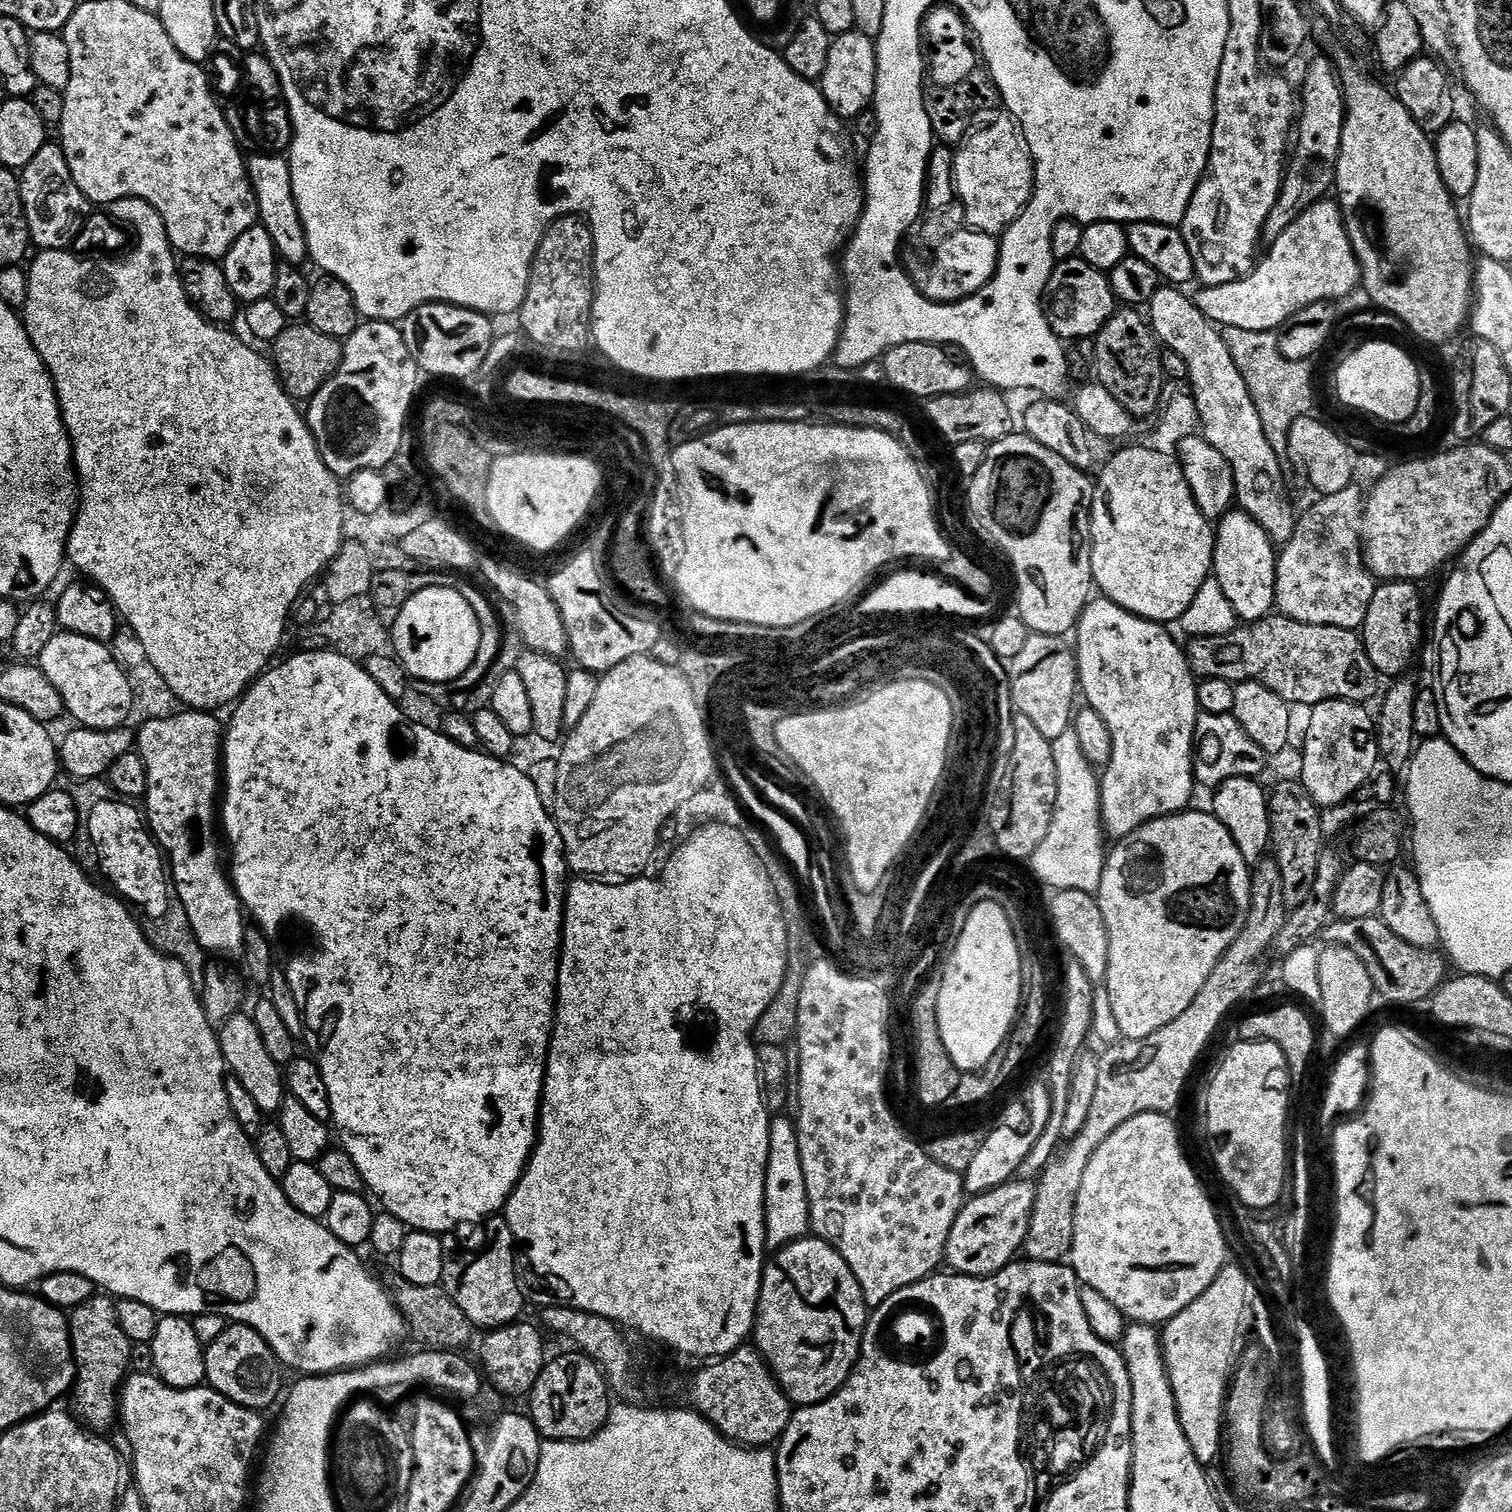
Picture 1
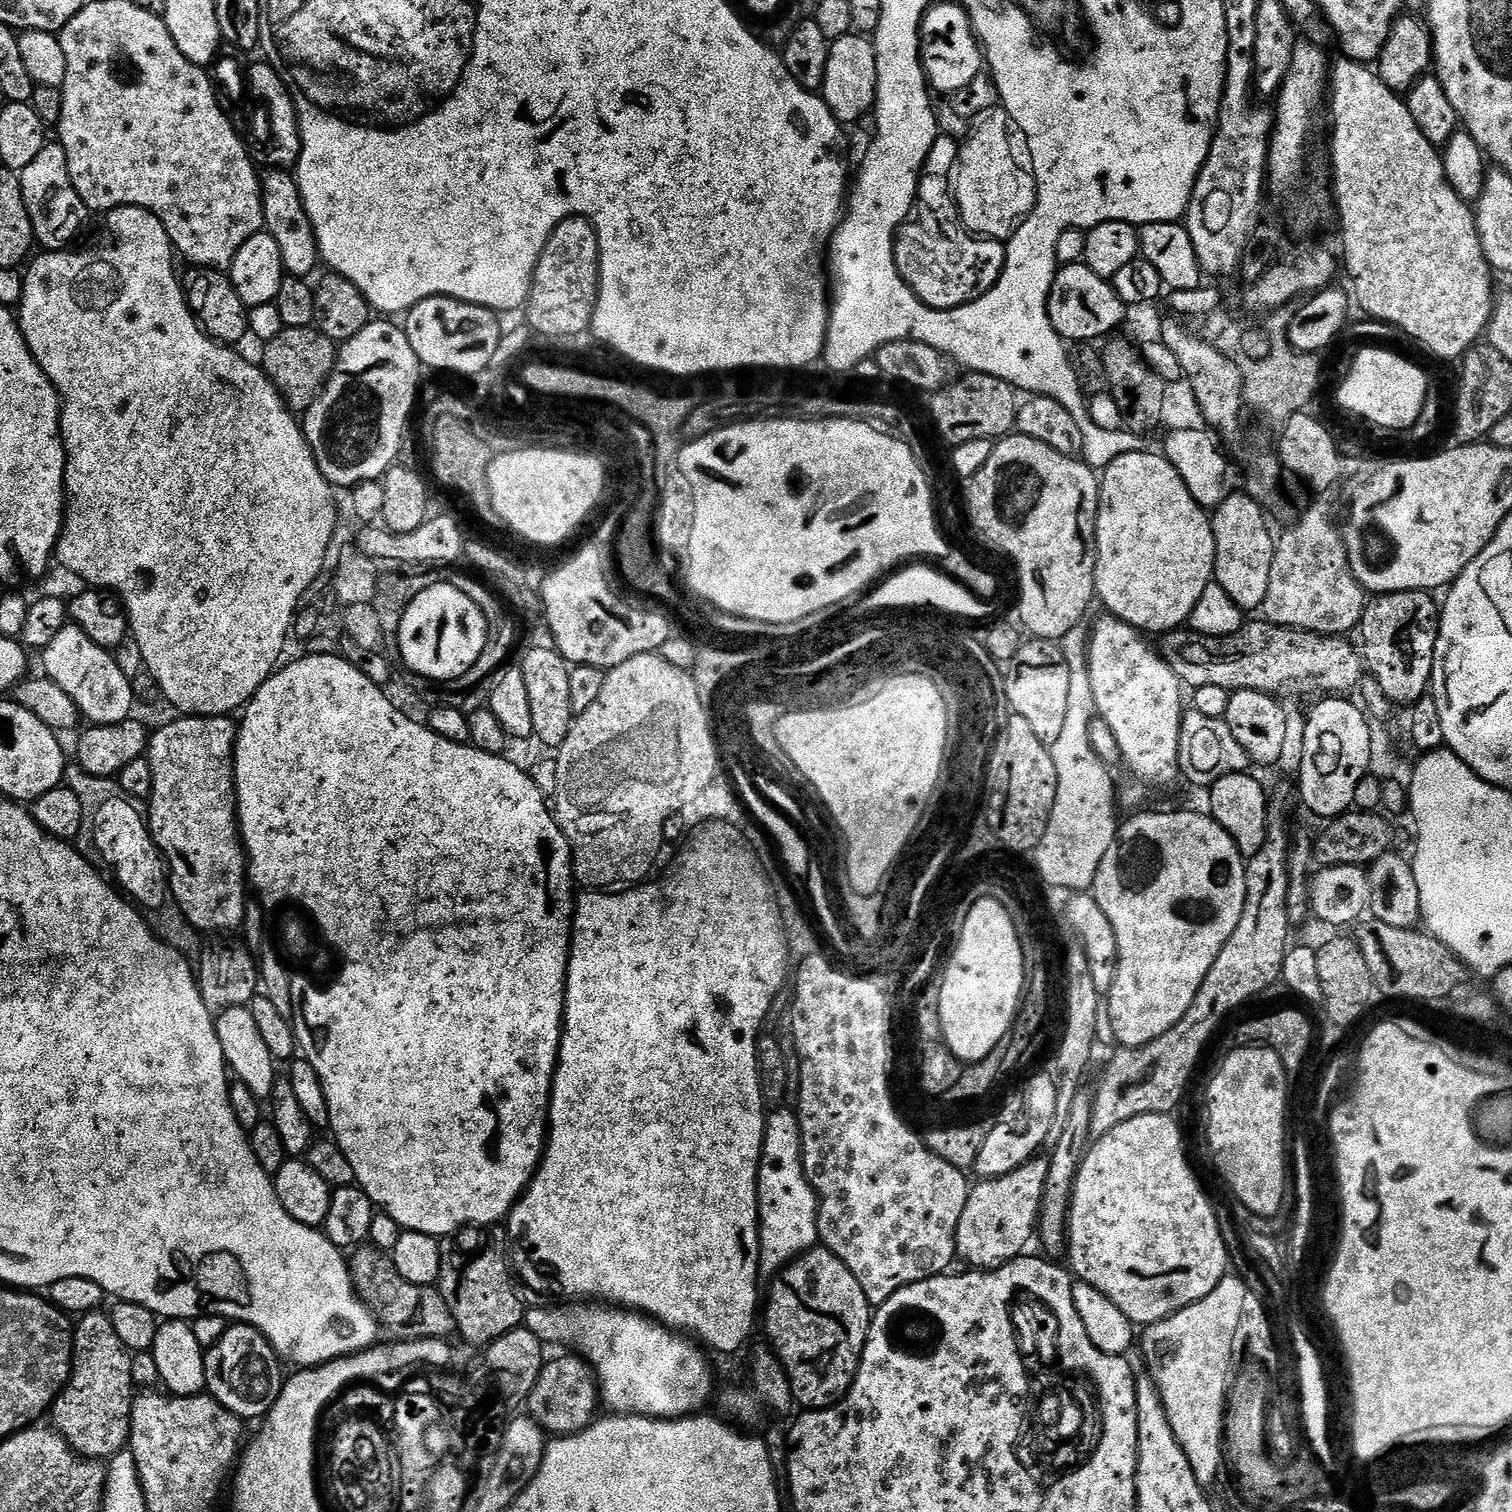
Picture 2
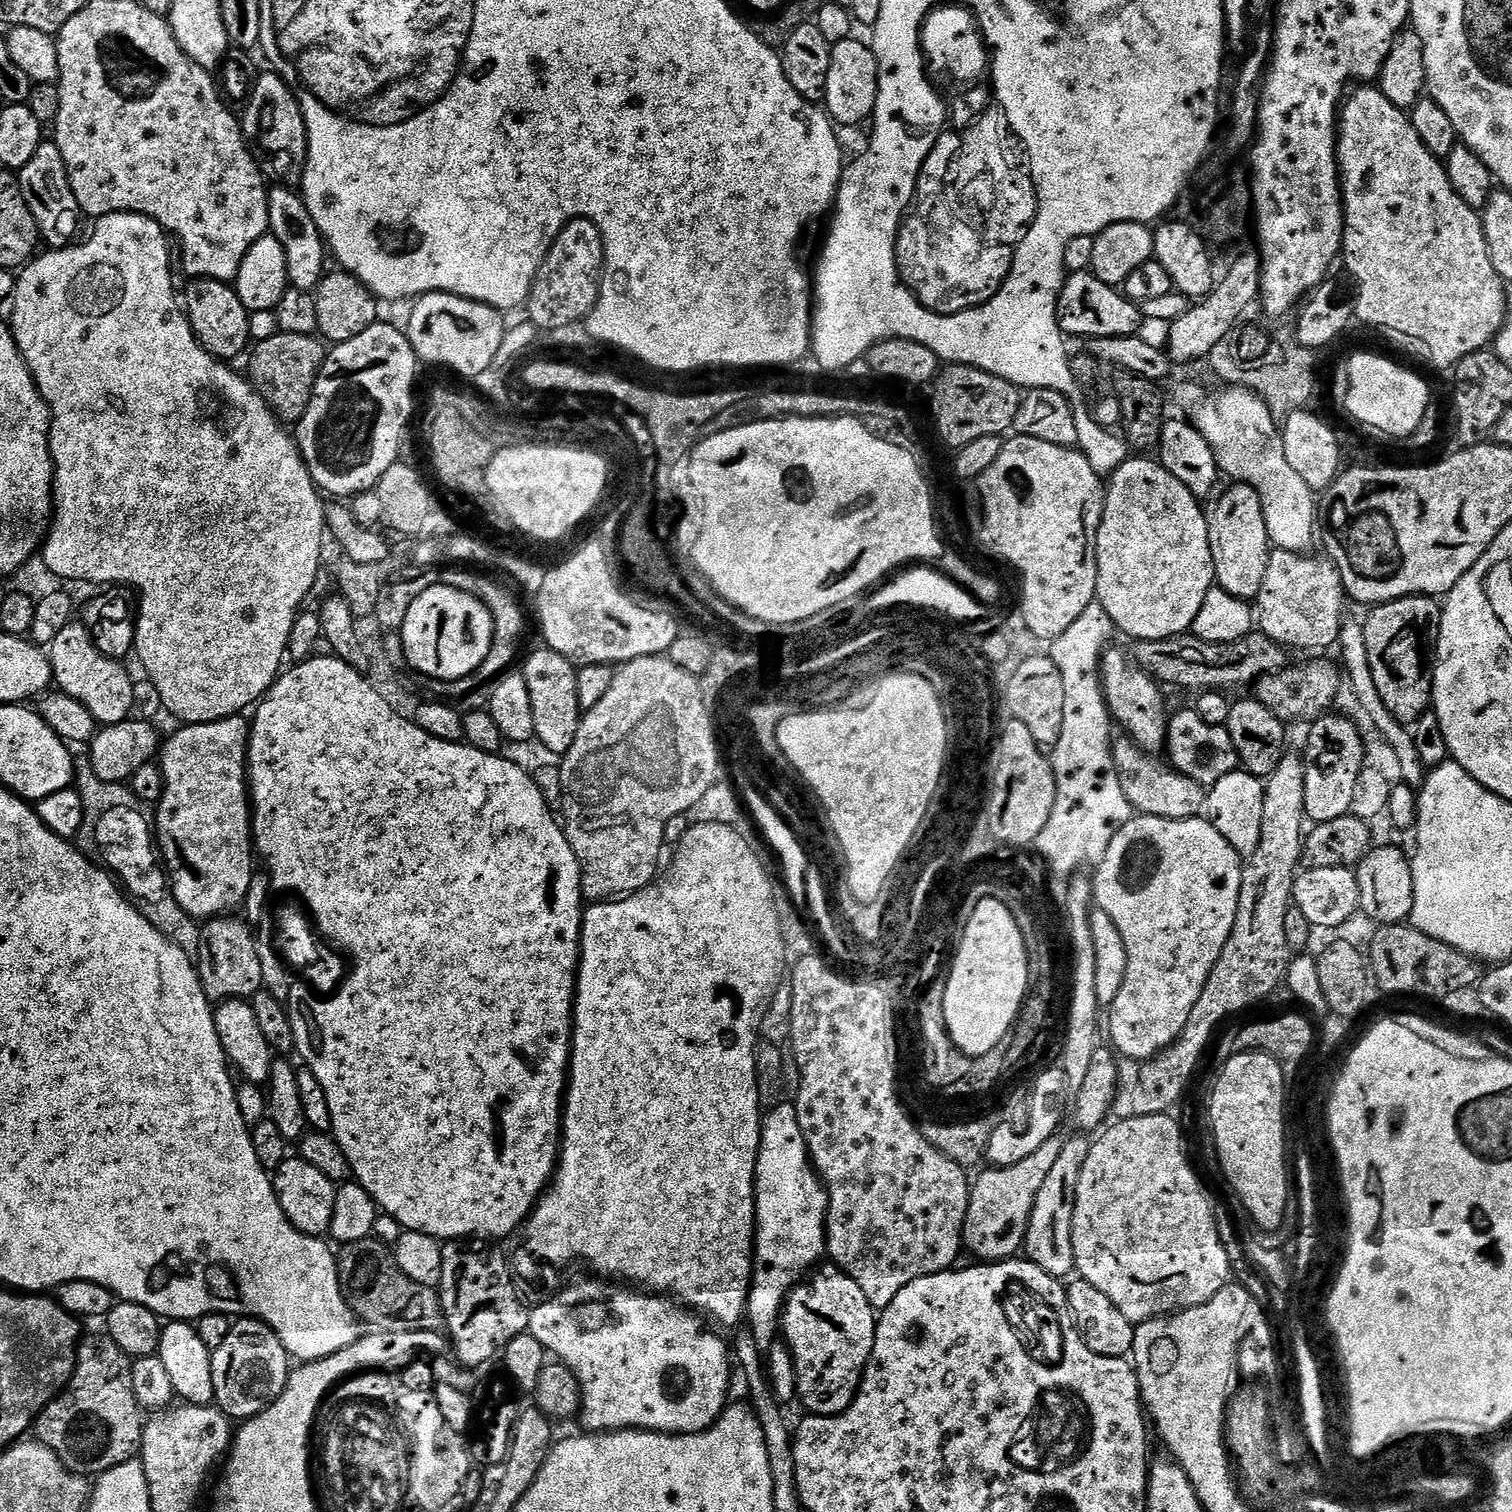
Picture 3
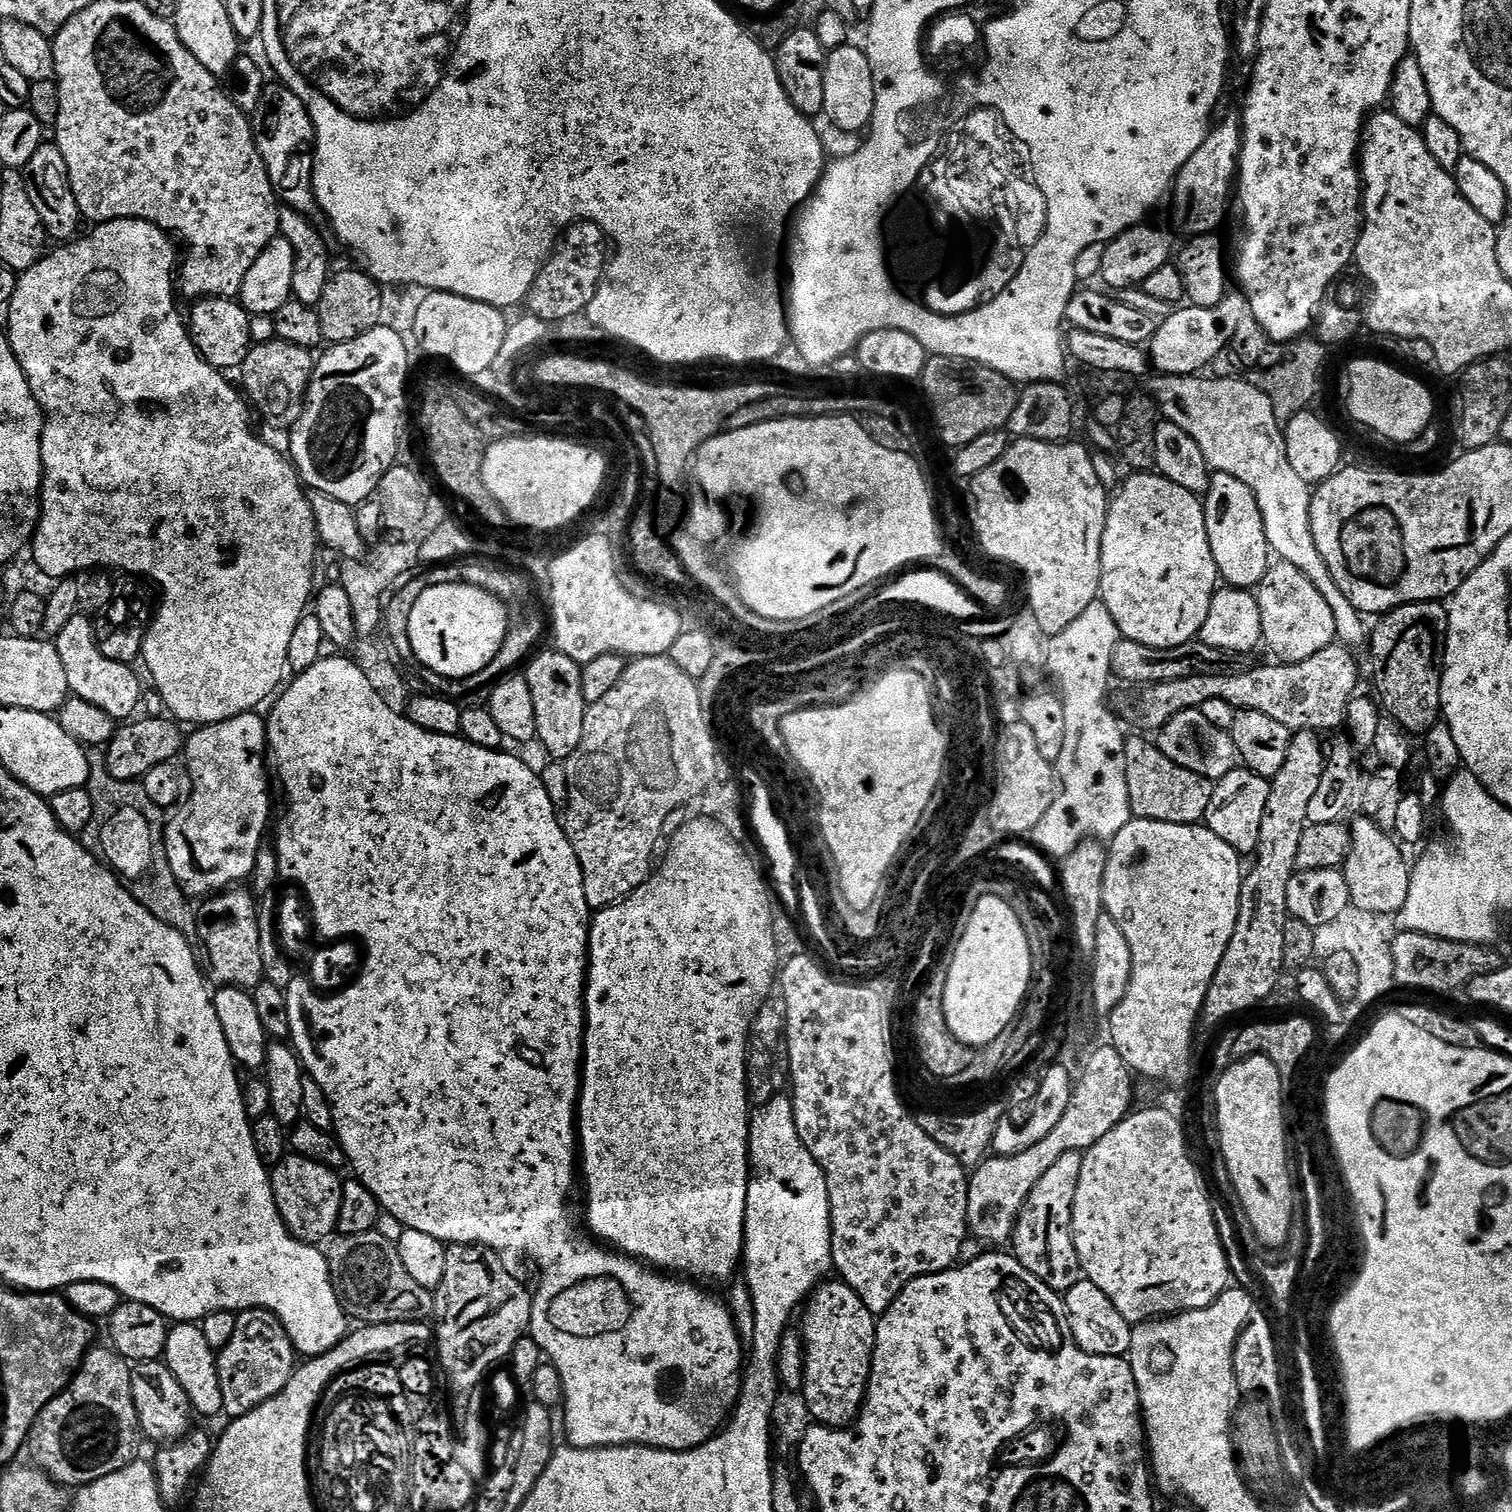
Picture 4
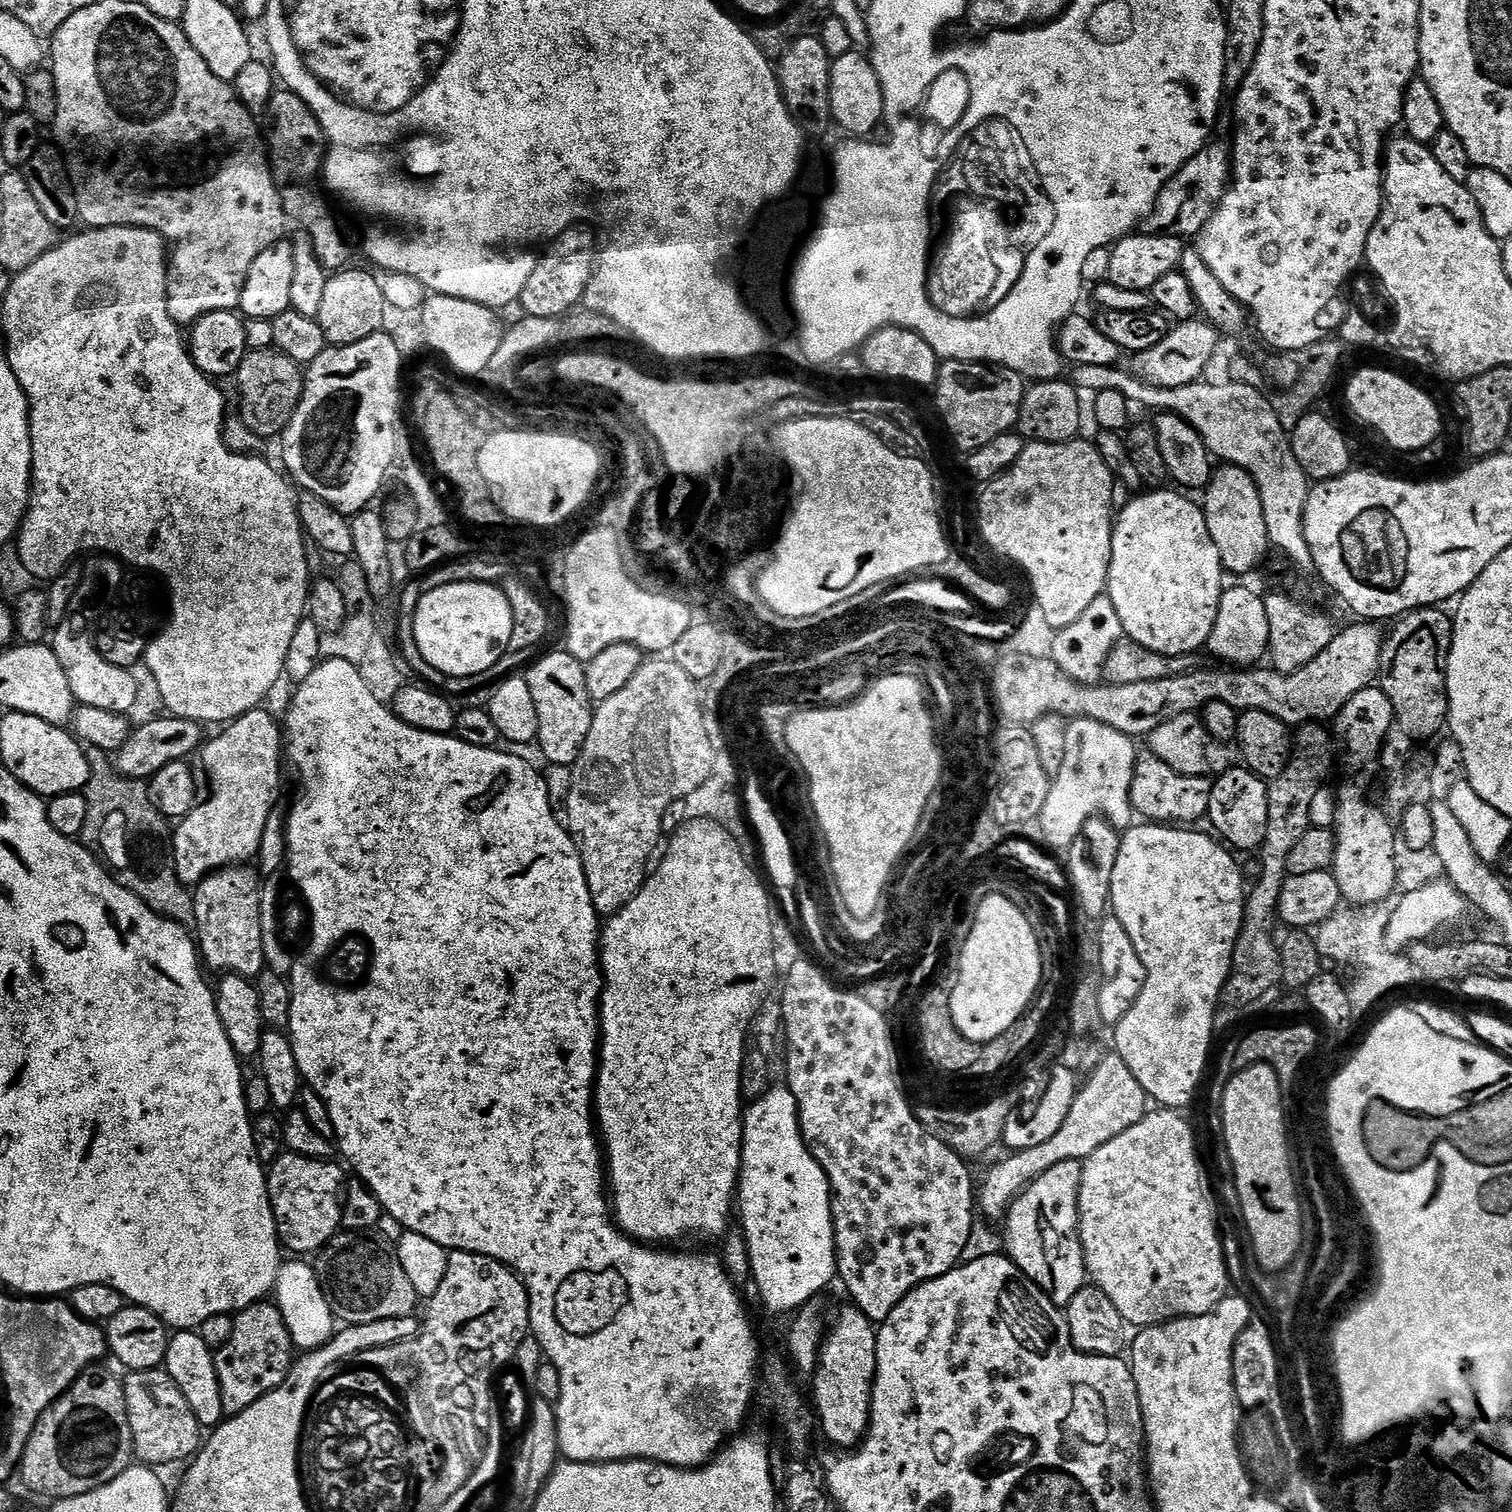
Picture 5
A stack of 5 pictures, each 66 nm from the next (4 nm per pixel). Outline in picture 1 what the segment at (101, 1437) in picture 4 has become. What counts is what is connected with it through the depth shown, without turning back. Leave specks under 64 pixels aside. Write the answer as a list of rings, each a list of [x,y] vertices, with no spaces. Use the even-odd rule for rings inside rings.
[[[106,1294],[92,1296],[69,1315],[72,1356],[76,1362],[76,1382],[71,1393],[71,1411],[85,1428],[107,1433],[107,1428],[118,1420],[118,1393],[122,1381],[129,1375],[133,1343],[122,1332],[118,1323],[115,1301]]]

